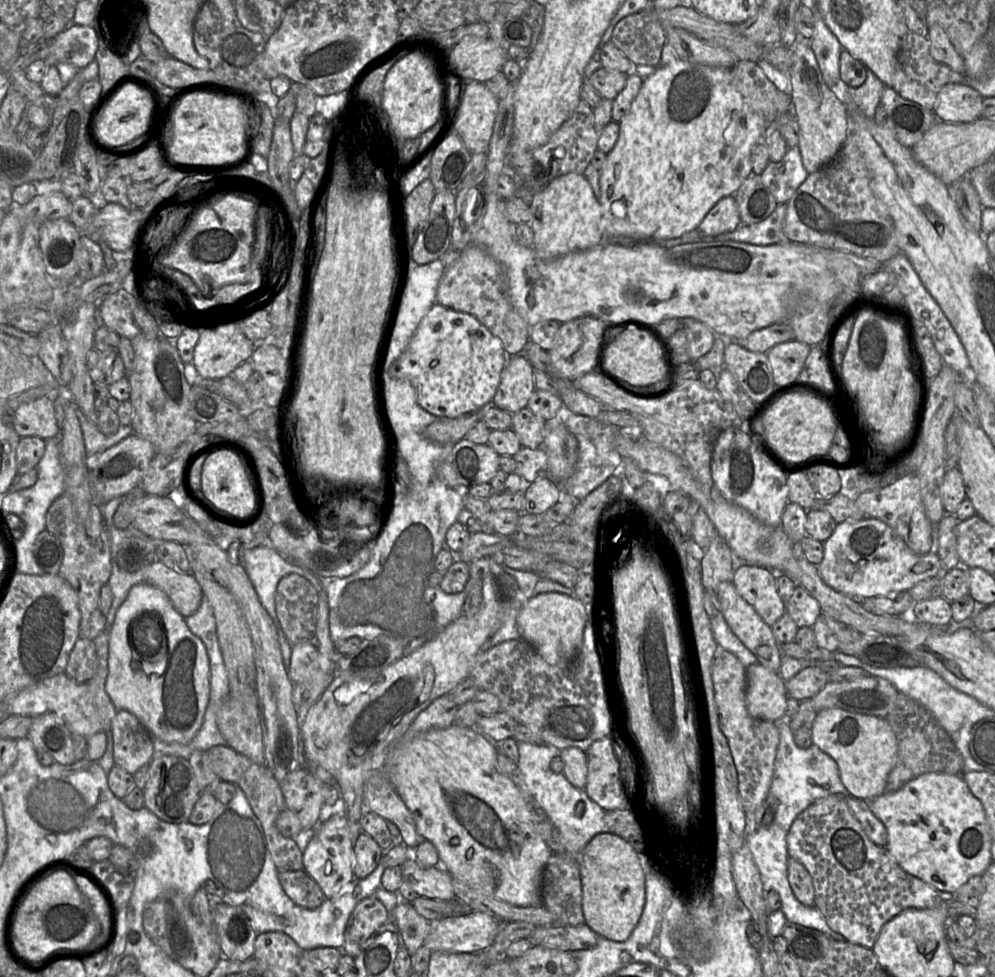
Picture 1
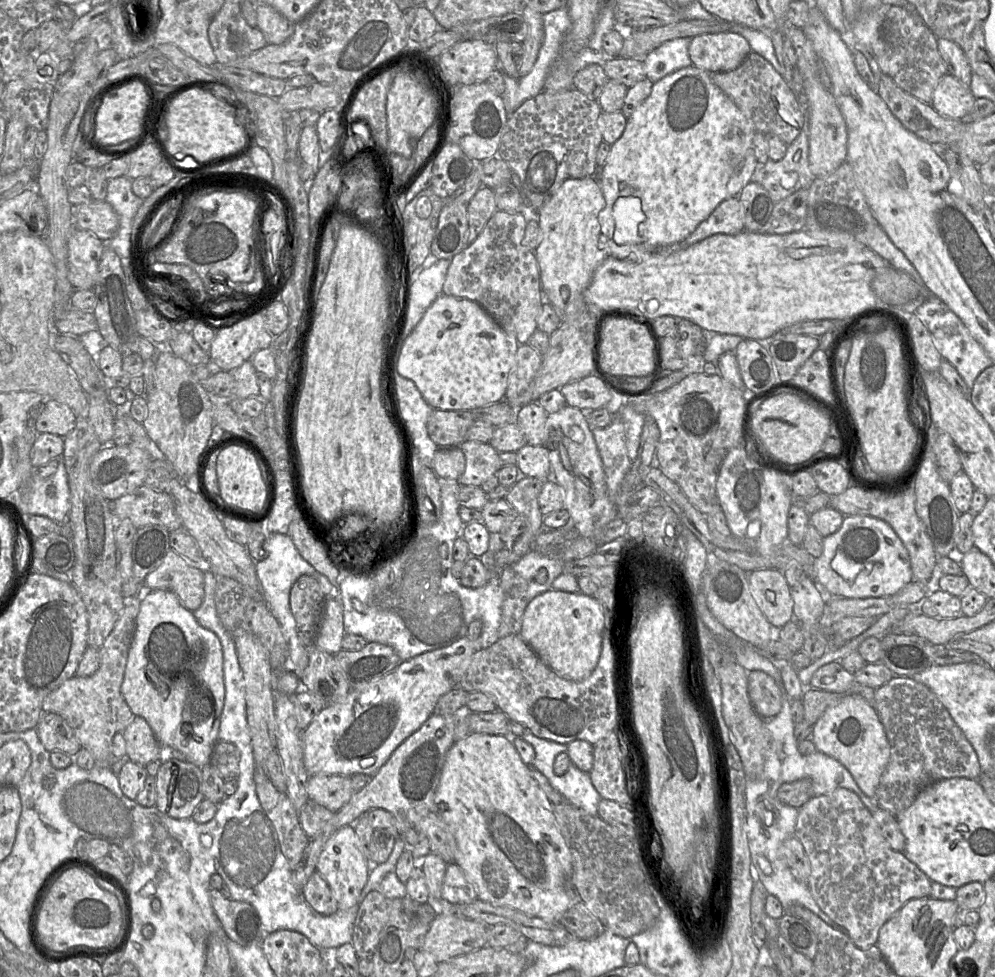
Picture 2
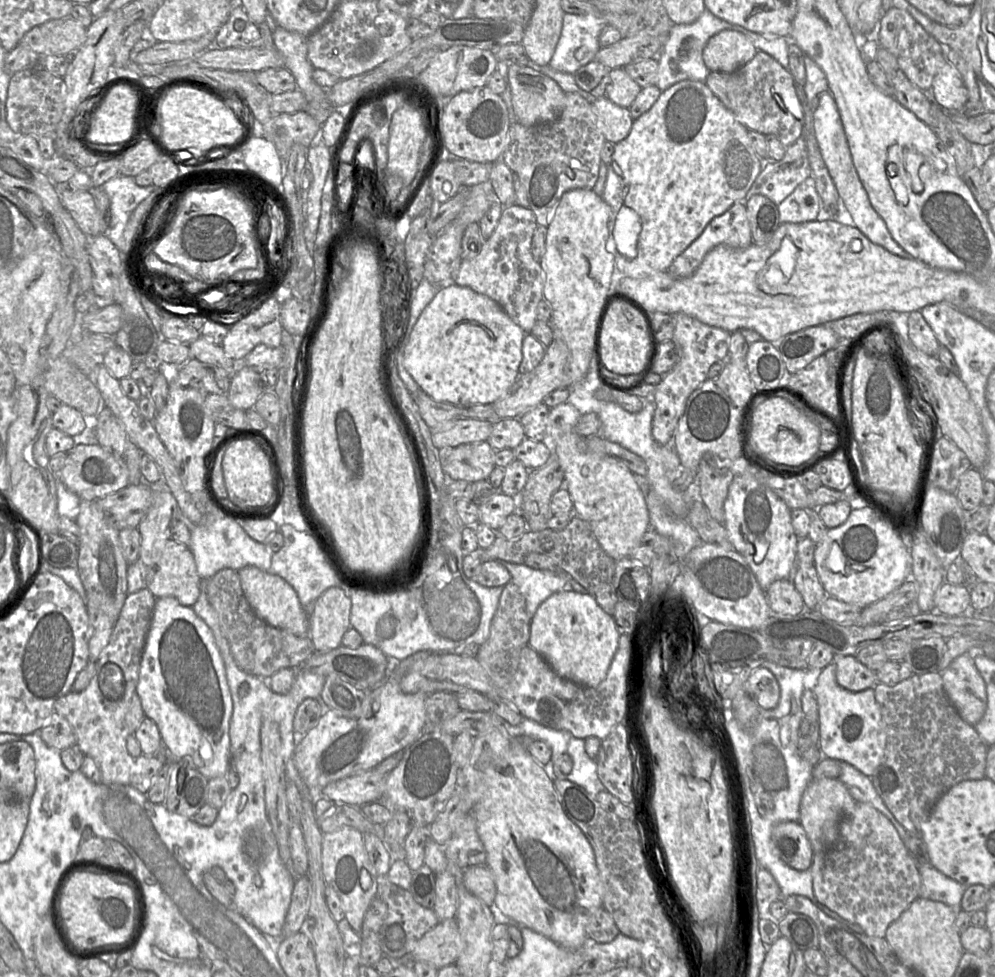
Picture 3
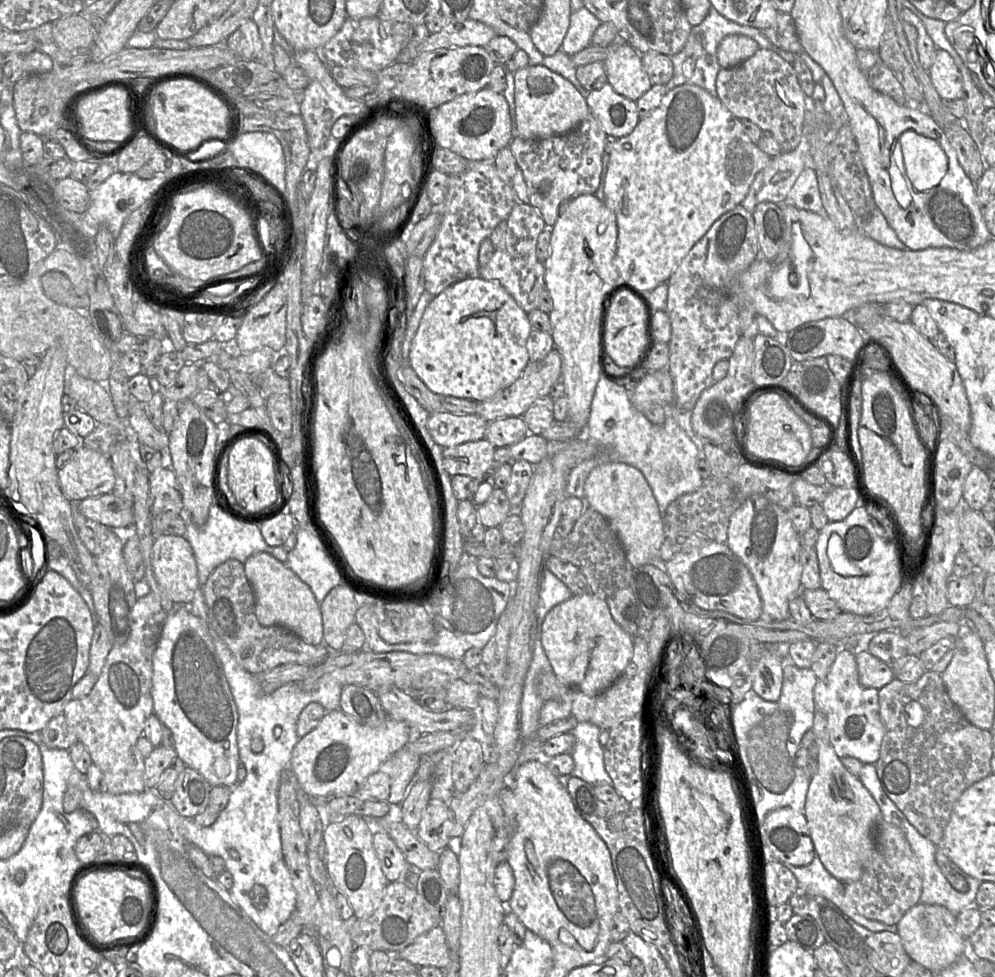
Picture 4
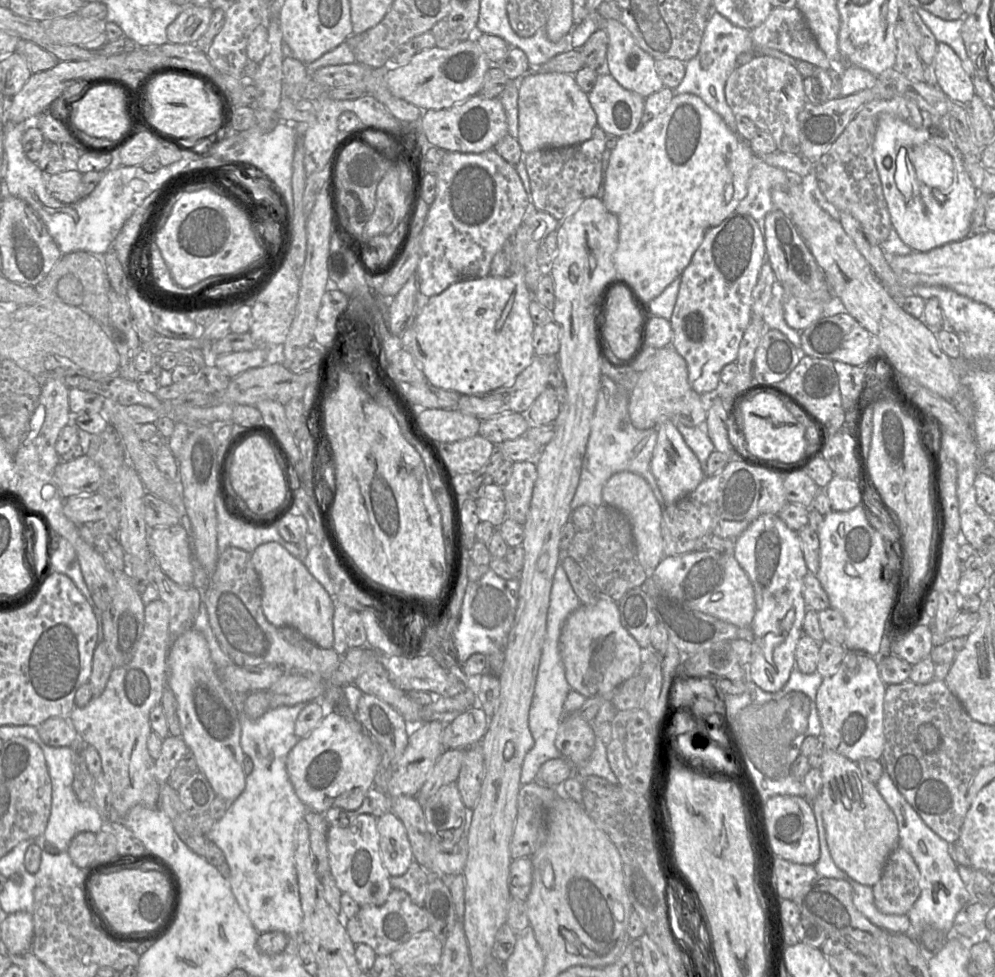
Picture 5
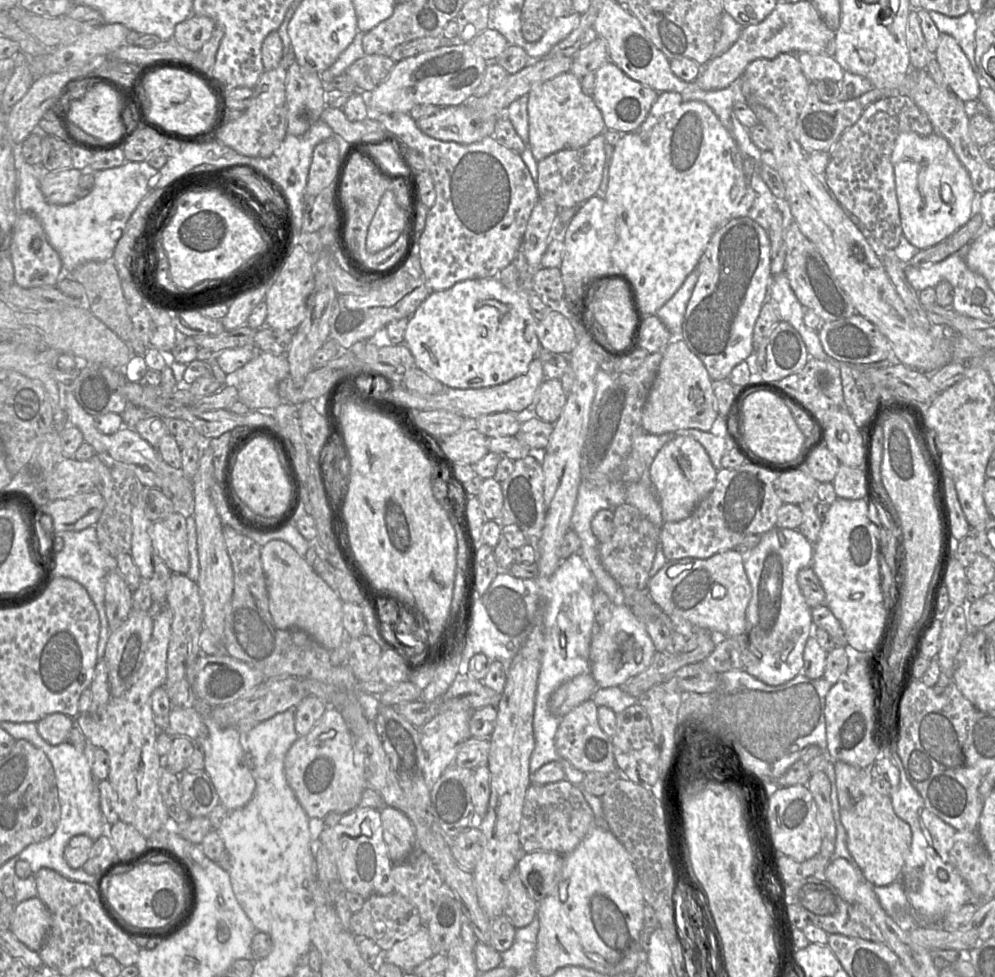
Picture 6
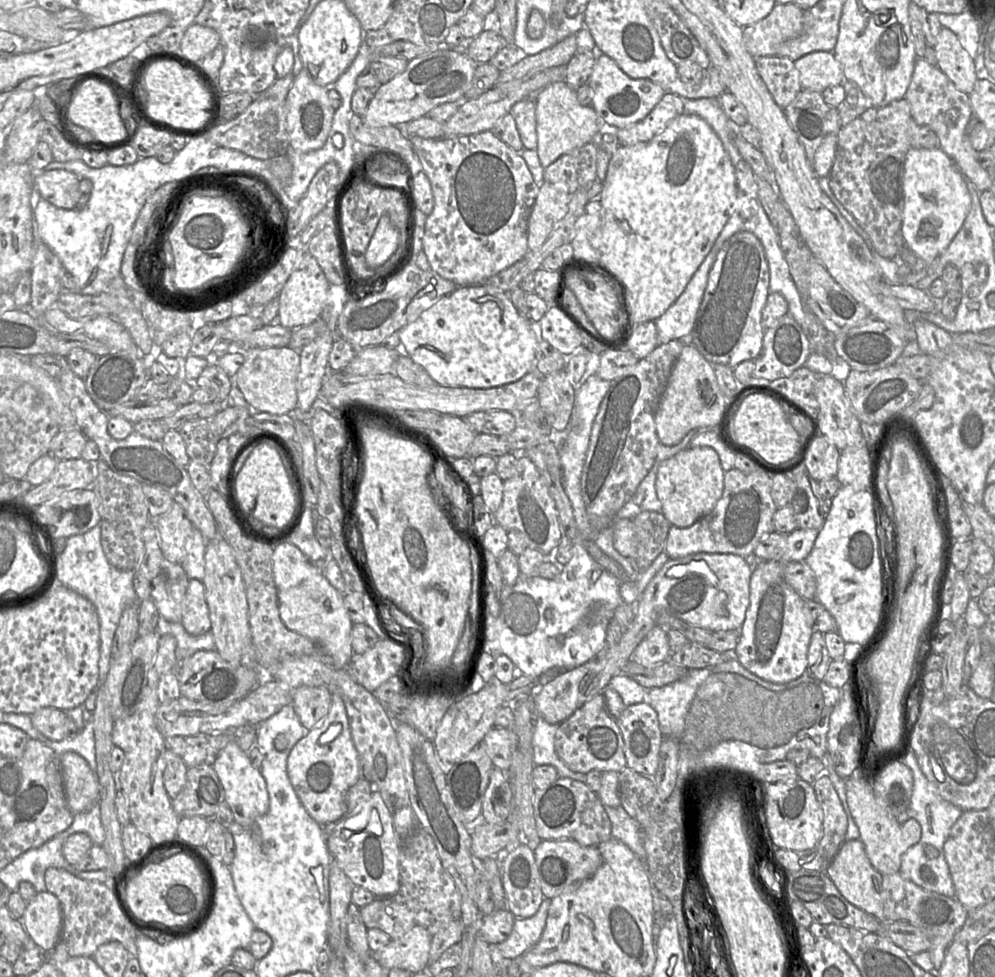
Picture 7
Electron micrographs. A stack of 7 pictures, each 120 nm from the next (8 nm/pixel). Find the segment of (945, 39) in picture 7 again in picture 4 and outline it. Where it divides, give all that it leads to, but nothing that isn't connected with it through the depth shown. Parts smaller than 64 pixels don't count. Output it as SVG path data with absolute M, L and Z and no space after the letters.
M937 50L929 74L934 87L943 100L965 99L962 73L947 51Z

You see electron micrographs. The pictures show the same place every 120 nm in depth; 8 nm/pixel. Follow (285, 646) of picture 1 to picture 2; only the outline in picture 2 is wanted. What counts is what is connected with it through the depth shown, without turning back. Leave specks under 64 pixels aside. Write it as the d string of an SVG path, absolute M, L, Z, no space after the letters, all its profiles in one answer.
M269 533L265 540L265 550L267 551L267 557L255 564L255 571L261 589L261 597L285 632L289 647L289 656L284 664L283 670L295 672L300 657L304 654L308 654L308 649L313 647L305 647L298 637L295 619L290 610L290 590L295 581L302 575L314 577L325 596L331 595L335 586L330 583L326 576L317 572L316 569L300 555L288 534Z

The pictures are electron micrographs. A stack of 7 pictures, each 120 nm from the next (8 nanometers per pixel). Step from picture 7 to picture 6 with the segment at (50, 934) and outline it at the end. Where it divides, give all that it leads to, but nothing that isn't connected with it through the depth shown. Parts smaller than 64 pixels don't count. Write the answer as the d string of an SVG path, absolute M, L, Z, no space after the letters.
M36 896L15 904L9 930L30 950L39 952L51 924L50 913Z

